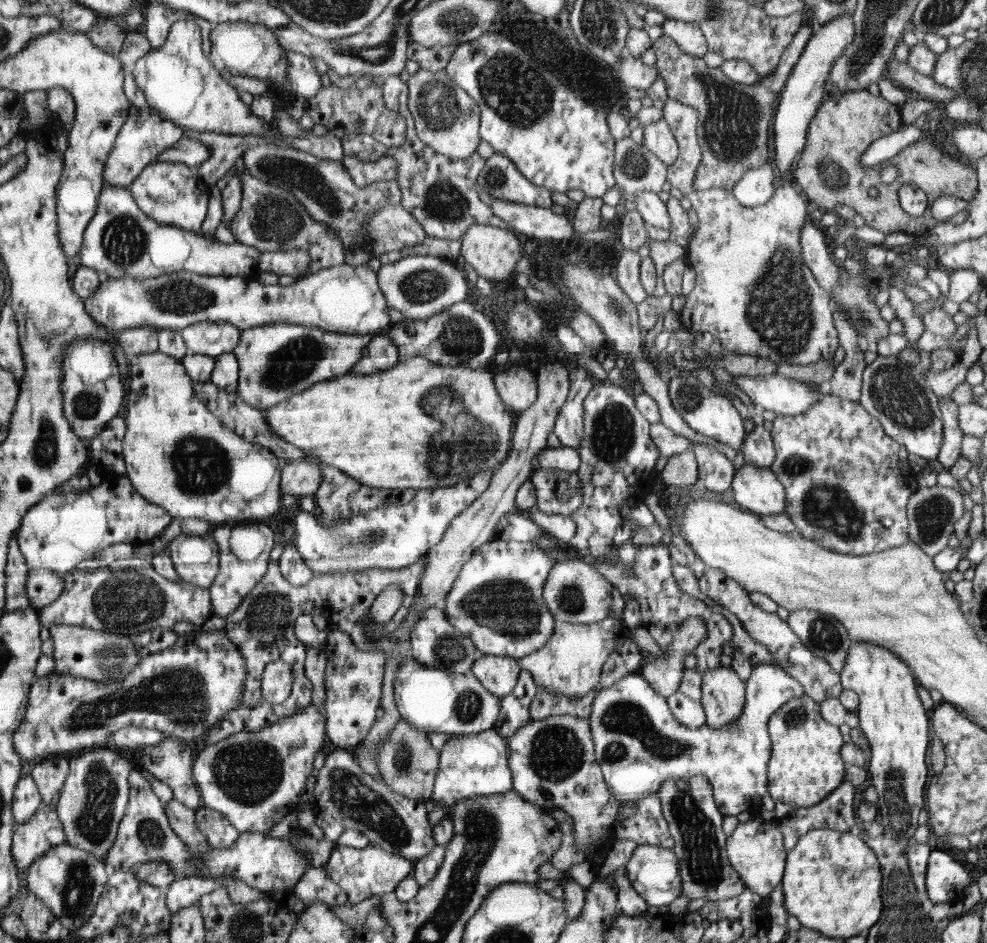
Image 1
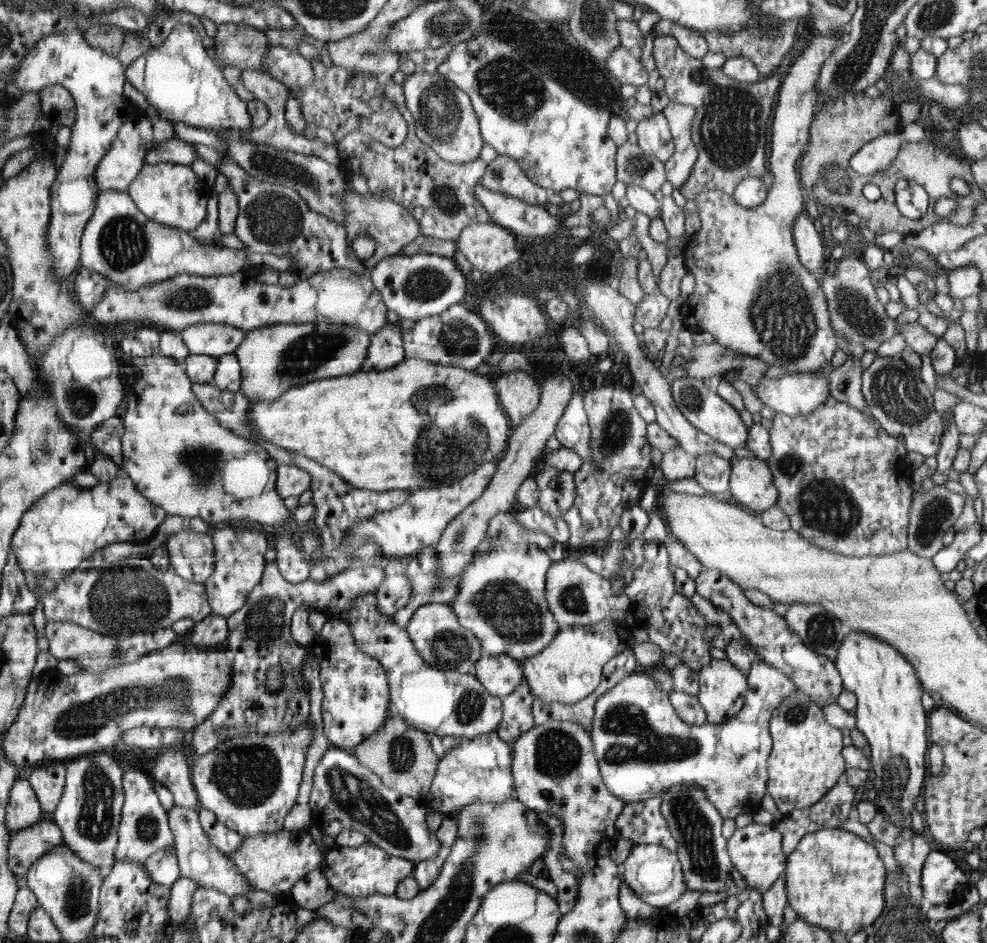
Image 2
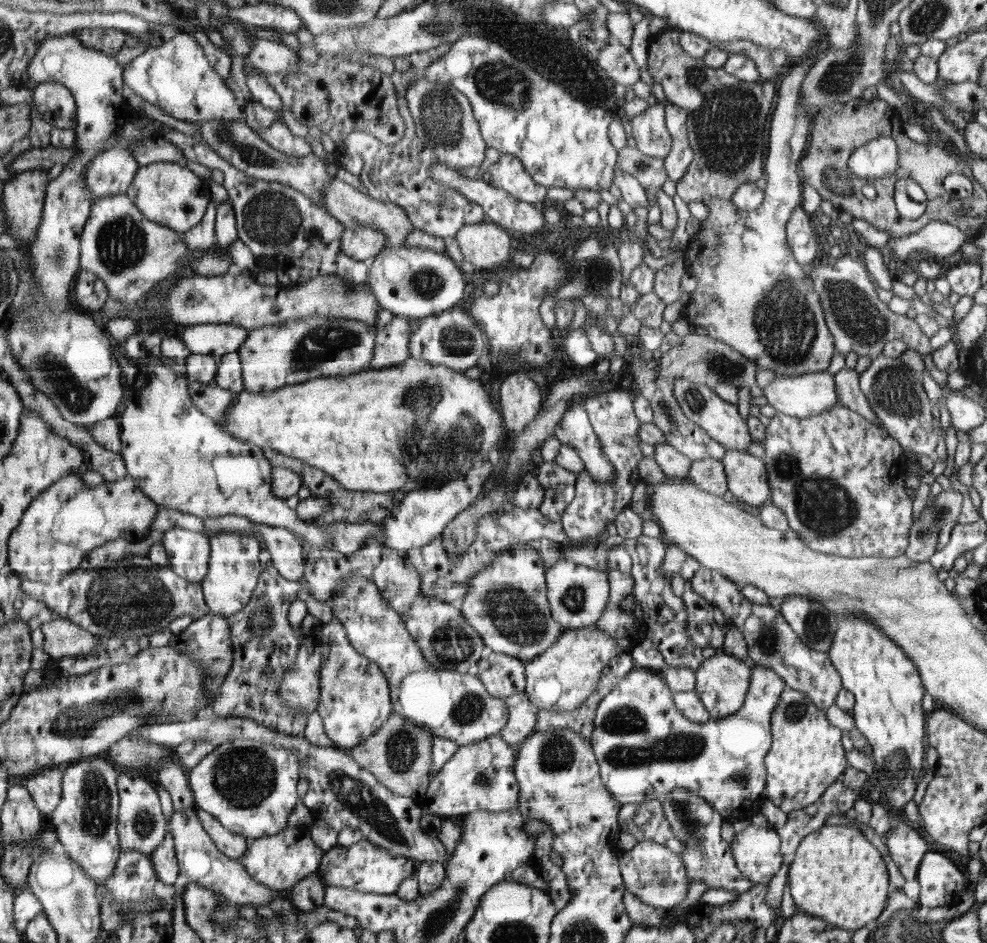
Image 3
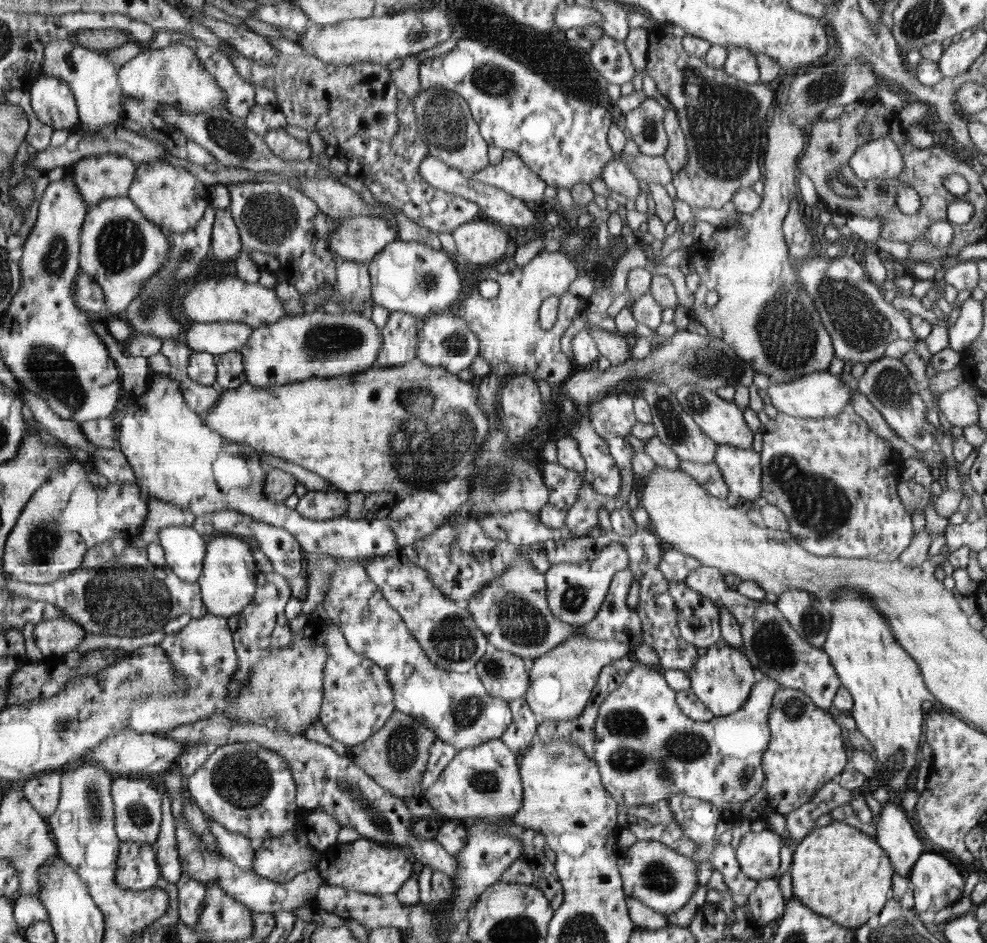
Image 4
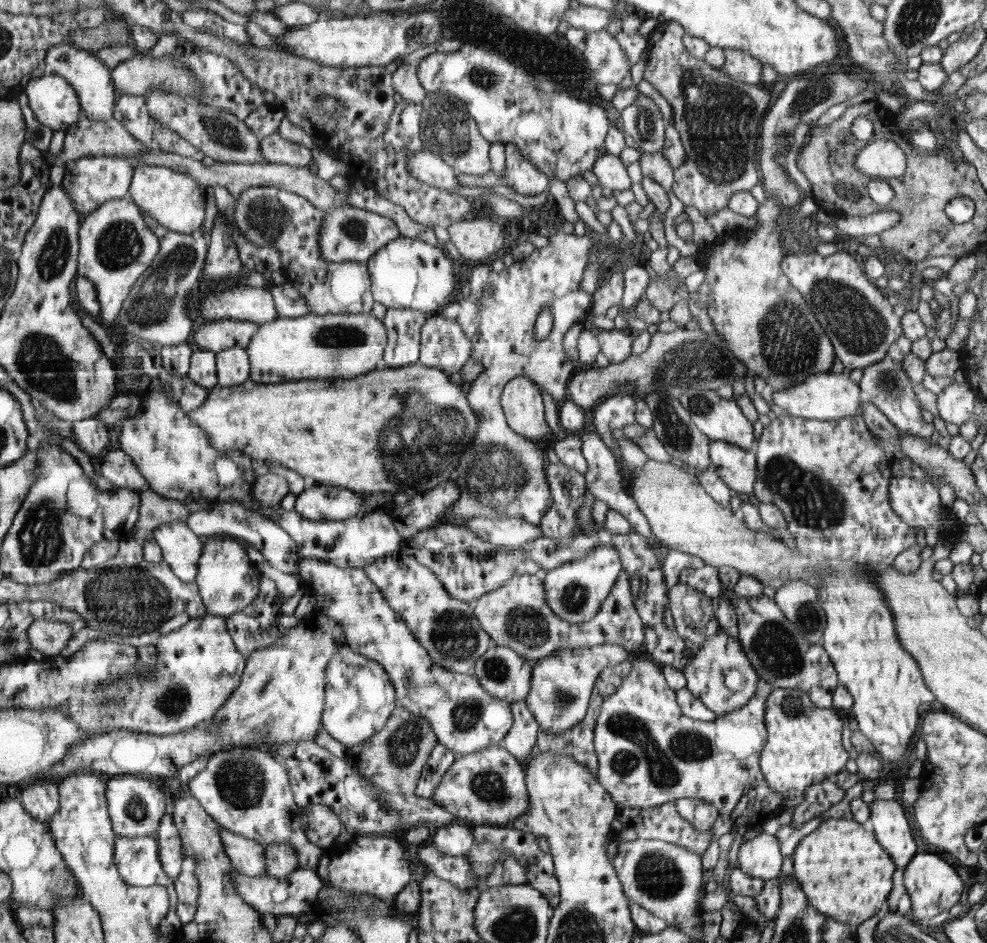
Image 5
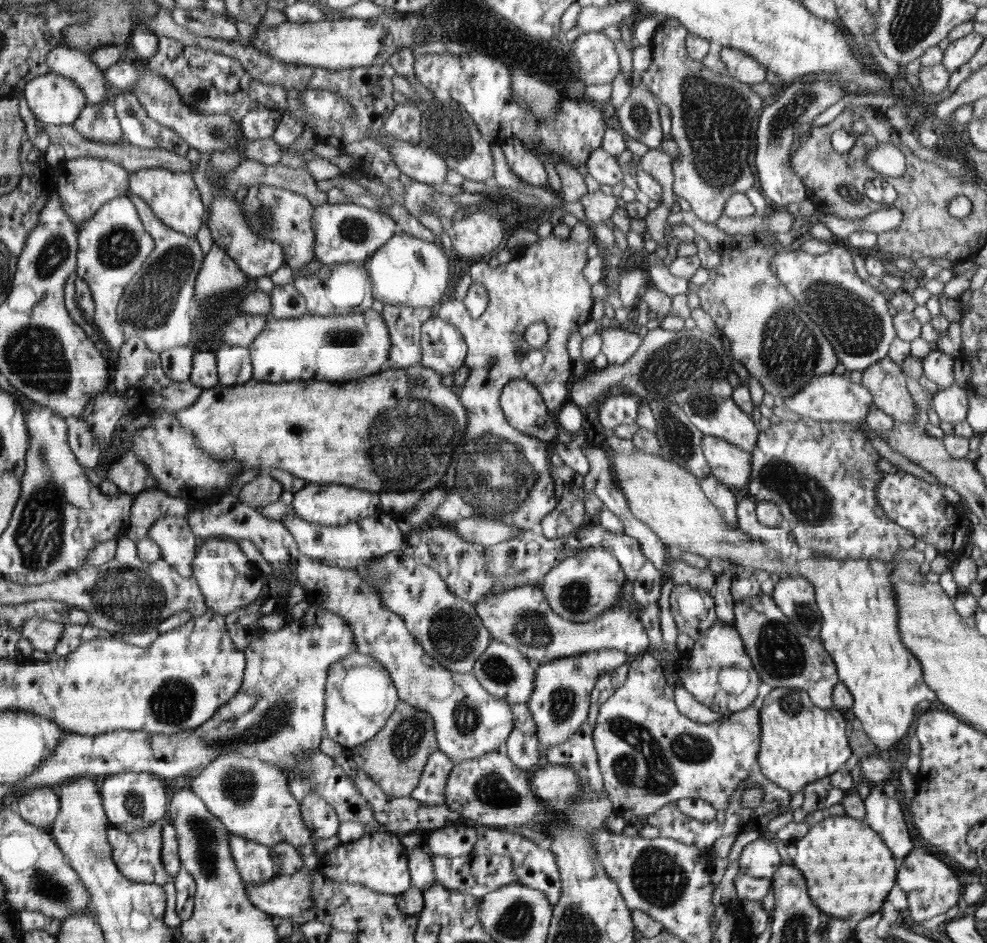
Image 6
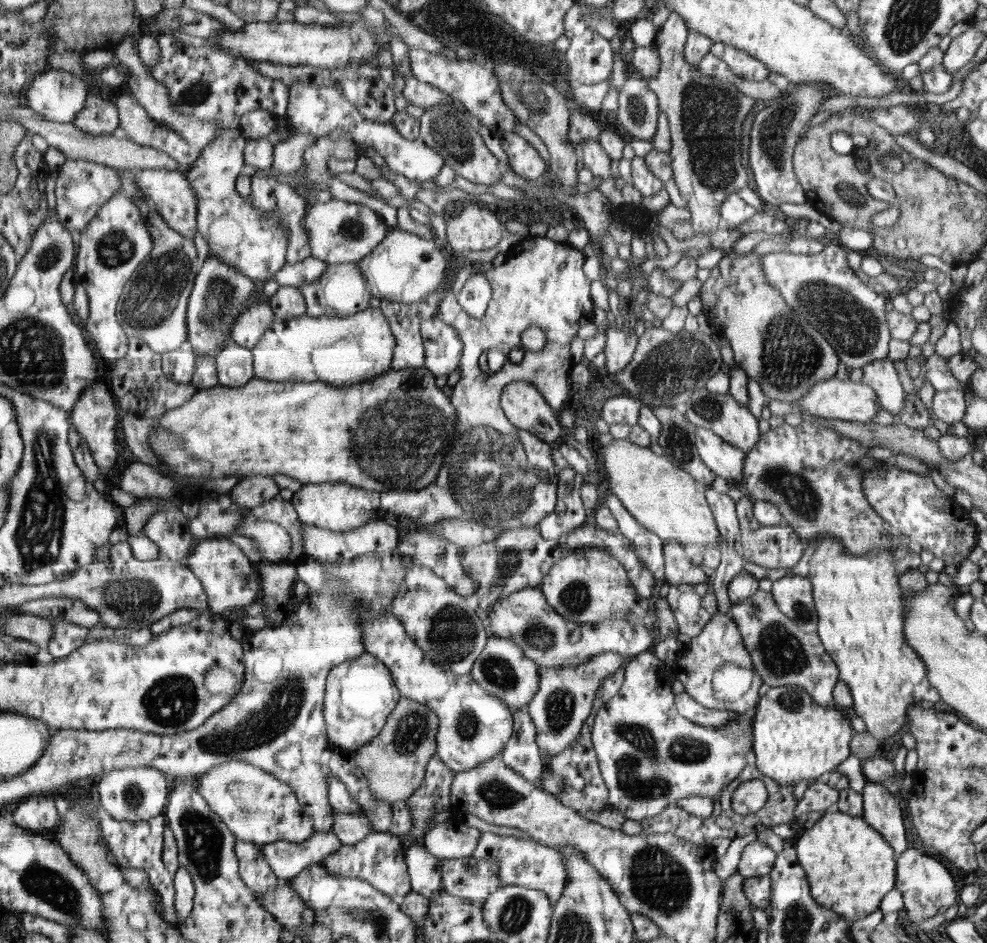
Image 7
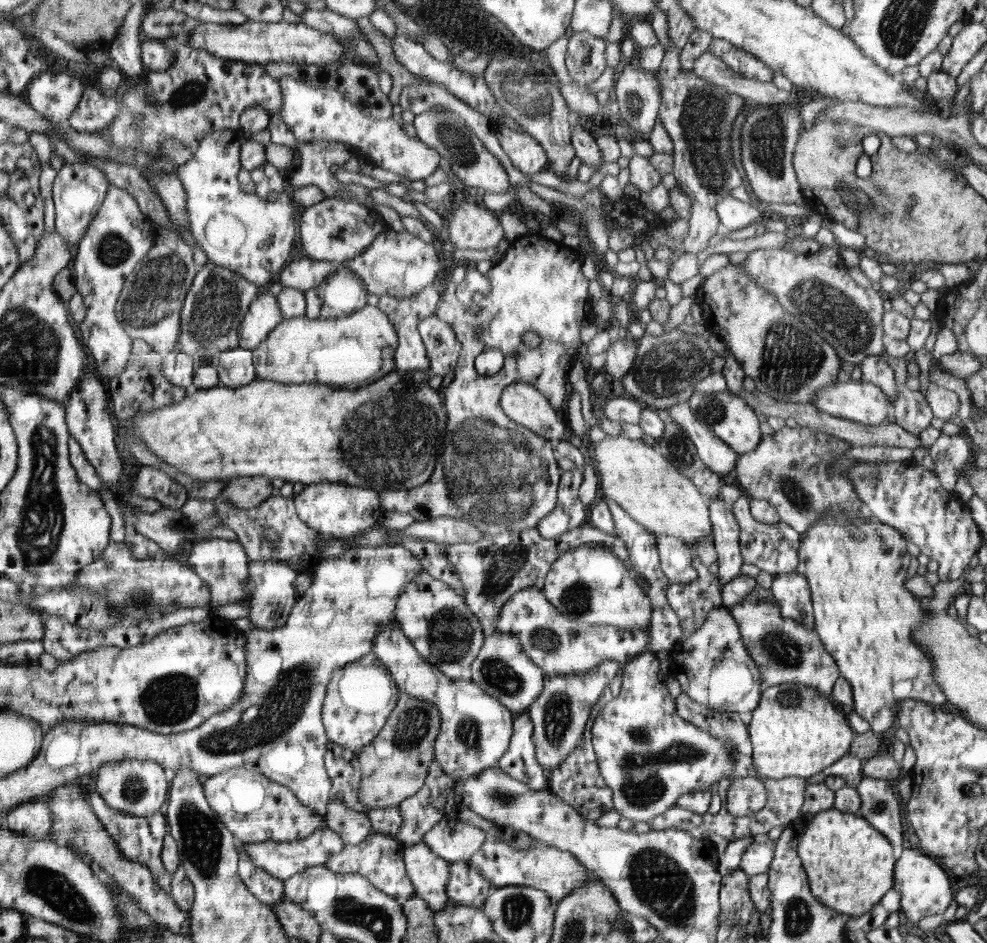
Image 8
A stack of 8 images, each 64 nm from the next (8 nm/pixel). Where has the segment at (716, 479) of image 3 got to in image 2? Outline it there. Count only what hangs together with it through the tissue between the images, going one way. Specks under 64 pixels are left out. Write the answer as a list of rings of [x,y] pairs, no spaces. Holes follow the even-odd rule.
[[[704,454],[695,458],[694,479],[709,493],[723,493],[729,490],[730,462],[716,454]]]

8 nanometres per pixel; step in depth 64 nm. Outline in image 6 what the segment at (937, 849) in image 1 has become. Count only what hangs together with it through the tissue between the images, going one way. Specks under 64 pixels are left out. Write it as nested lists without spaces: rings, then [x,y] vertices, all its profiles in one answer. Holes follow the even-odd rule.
[[[911,850],[902,861],[902,866],[897,870],[897,877],[895,882],[898,883],[898,886],[906,894],[908,901],[908,910],[910,910],[910,917],[915,921],[917,926],[924,920],[931,919],[940,914],[945,914],[948,909],[952,906],[958,904],[960,900],[960,882],[956,878],[956,872],[952,872],[948,865],[944,864],[942,860],[936,857],[935,851],[933,850],[933,856],[929,854],[918,854],[918,850]]]

